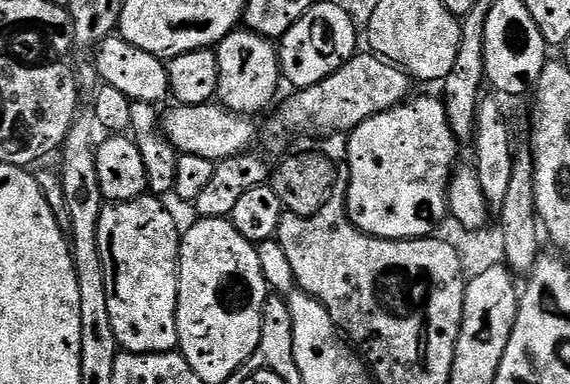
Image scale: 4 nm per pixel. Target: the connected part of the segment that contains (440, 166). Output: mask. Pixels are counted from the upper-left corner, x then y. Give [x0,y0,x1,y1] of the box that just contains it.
[346,98,460,242]

